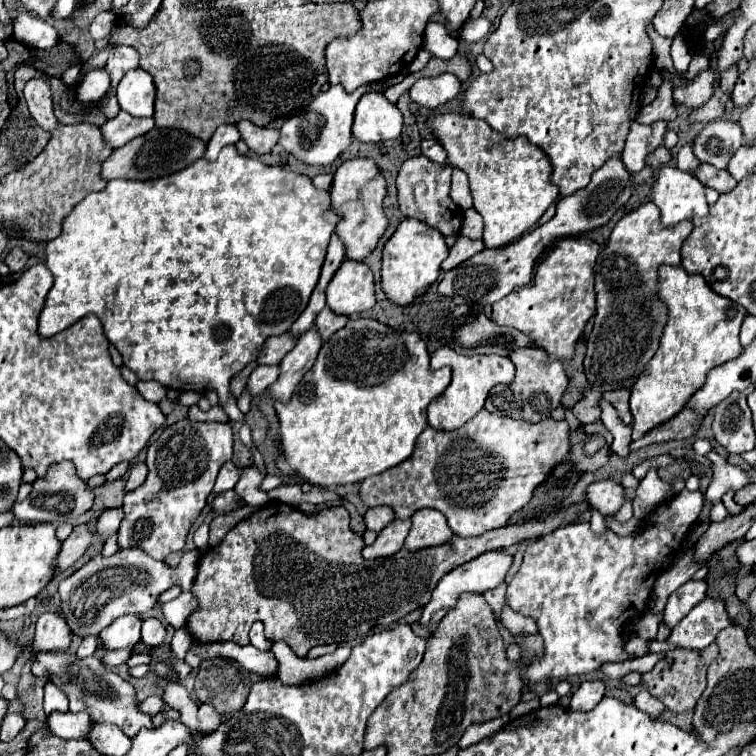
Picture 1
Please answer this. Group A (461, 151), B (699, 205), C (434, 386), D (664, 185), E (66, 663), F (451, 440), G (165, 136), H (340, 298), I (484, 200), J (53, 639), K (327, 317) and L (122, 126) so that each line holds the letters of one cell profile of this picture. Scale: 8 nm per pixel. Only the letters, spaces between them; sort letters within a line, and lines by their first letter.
A I
B D
C
E
F
G
H
J
K
L

